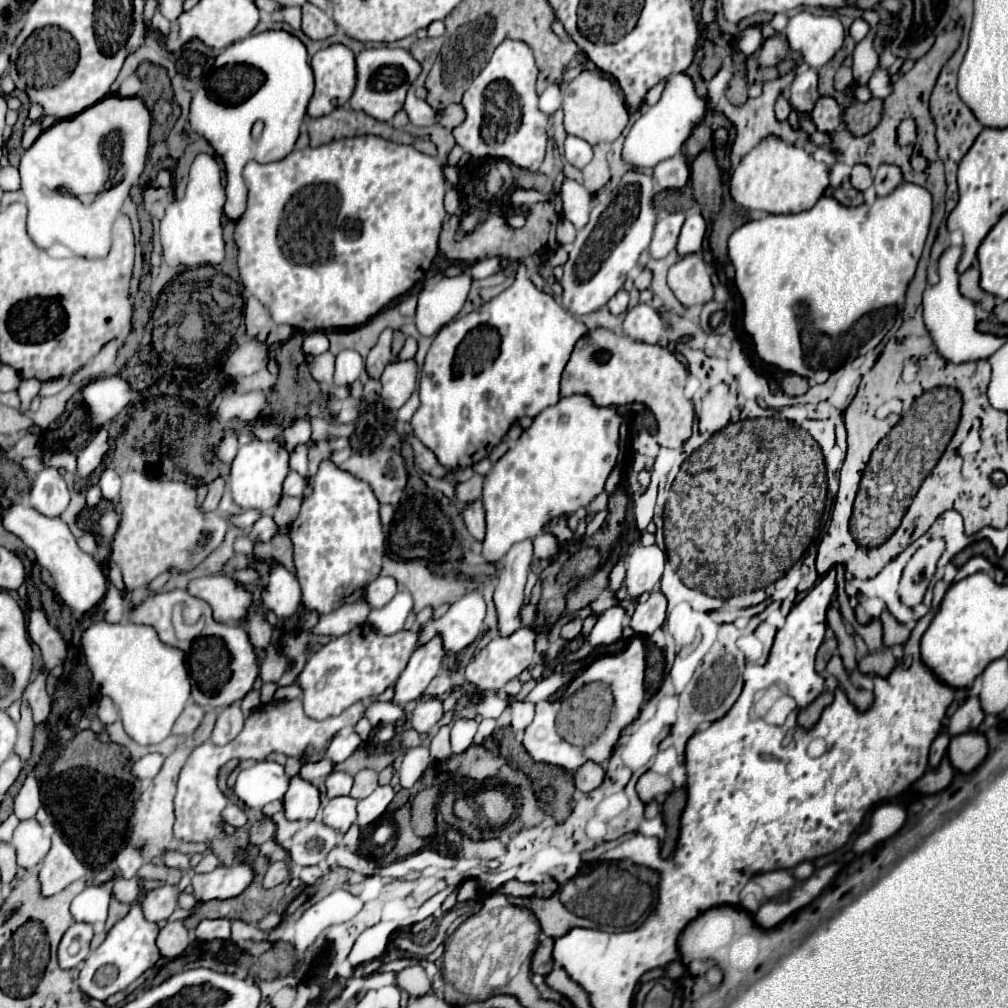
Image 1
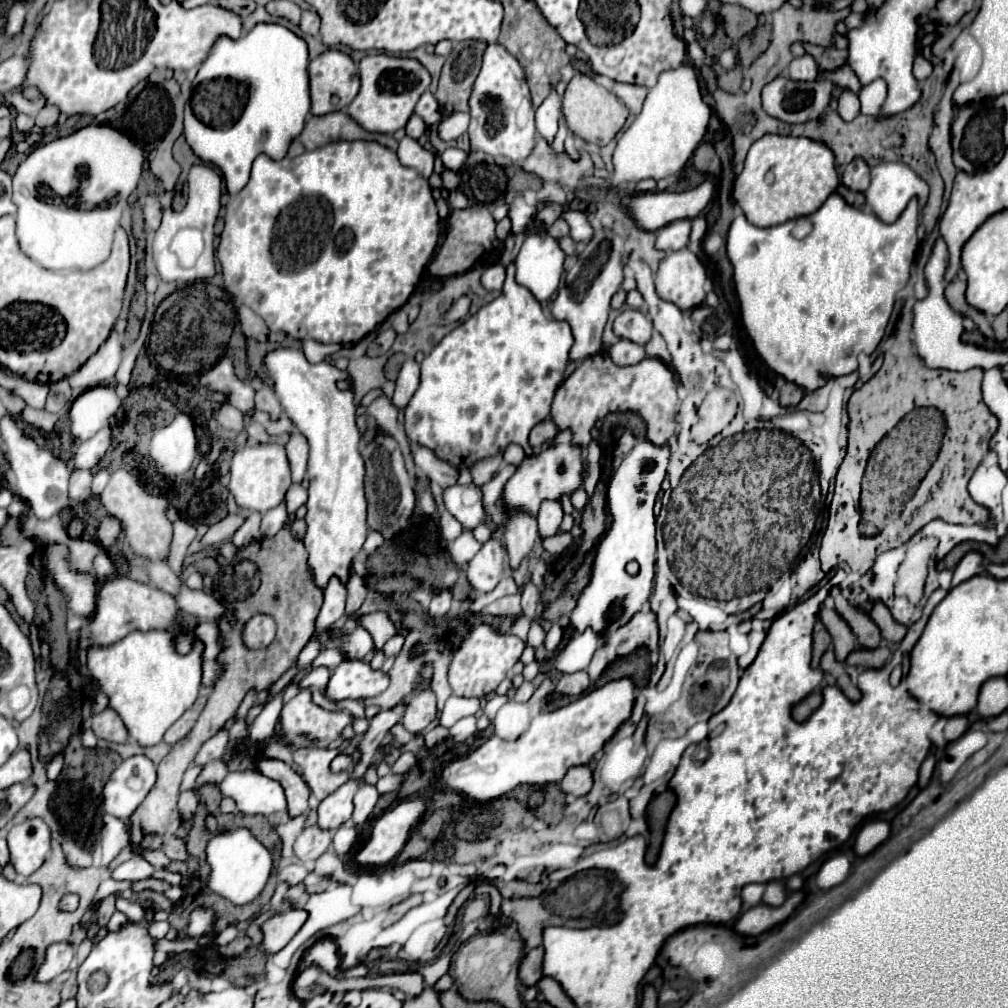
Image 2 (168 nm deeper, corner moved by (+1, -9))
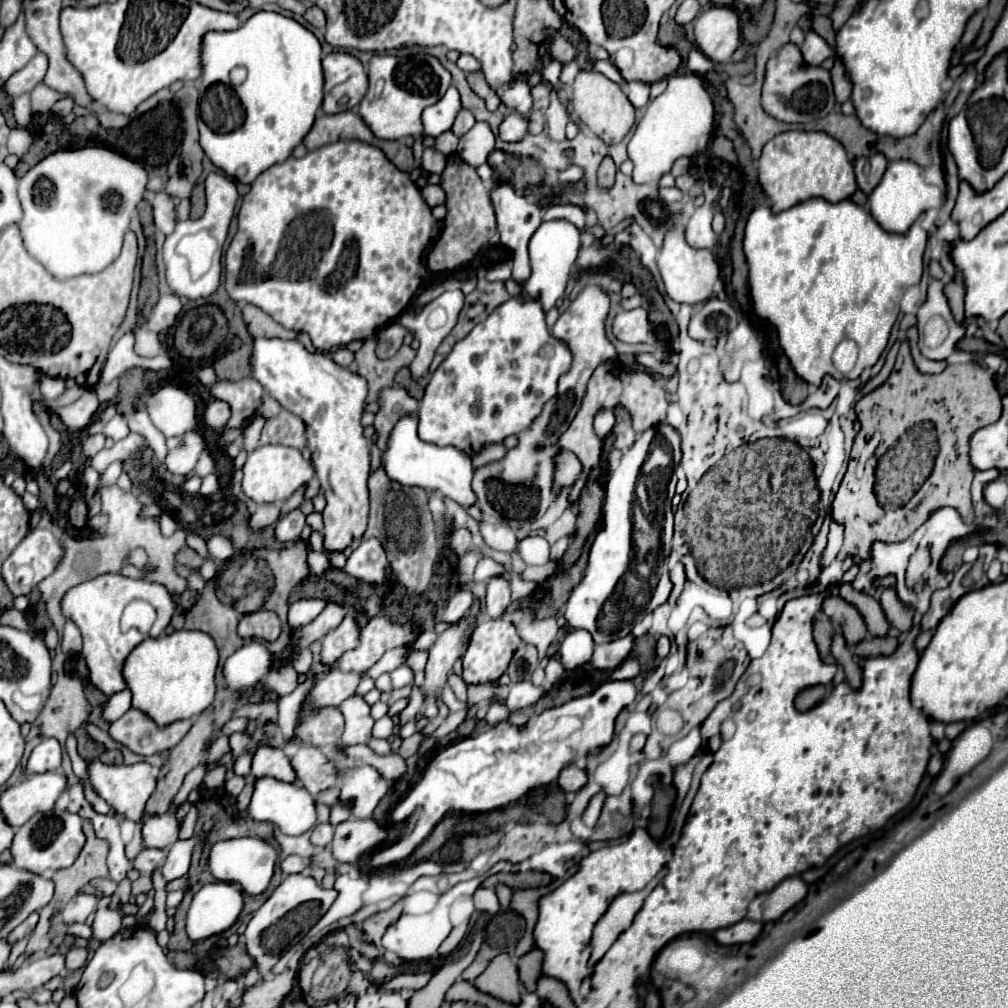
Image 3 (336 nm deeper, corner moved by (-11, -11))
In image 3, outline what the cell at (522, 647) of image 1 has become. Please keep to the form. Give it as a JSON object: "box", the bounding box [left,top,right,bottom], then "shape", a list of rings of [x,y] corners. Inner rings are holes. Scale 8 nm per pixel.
{"box":[462,619,520,685],"shape":[[[488,619],[480,623],[468,641],[466,653],[462,657],[462,679],[466,685],[484,685],[484,683],[496,683],[508,669],[514,653],[520,649],[520,635],[516,627],[508,619]]]}

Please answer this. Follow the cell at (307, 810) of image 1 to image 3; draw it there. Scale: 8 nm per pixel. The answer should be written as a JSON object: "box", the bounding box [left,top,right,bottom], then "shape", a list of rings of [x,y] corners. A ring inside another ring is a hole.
{"box":[252,745,298,783],"shape":[[[268,745],[256,749],[254,761],[252,761],[252,775],[254,777],[274,777],[278,781],[294,781],[294,783],[298,779],[284,751],[268,747]]]}

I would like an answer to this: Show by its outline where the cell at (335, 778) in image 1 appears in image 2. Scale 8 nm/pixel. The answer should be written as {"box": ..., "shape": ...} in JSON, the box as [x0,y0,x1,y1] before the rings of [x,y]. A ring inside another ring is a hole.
{"box":[292,747,348,801],"shape":[[[308,747],[308,749],[294,749],[292,757],[294,763],[300,769],[302,779],[314,793],[318,801],[322,801],[326,795],[334,793],[344,781],[348,781],[348,771],[332,773],[330,763],[336,755],[340,755],[340,749],[322,749],[322,747]]]}

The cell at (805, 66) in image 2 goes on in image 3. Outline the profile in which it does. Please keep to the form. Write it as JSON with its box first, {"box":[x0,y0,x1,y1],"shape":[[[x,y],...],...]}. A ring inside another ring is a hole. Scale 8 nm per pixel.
{"box":[800,31,832,65],"shape":[[[814,31],[806,33],[806,41],[804,41],[804,45],[800,49],[802,49],[802,57],[804,57],[804,61],[808,65],[820,65],[824,59],[832,57],[832,49]]]}

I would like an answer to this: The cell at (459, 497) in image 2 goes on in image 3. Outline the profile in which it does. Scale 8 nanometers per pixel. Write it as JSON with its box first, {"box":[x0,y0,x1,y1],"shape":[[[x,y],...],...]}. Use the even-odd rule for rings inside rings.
{"box":[382,417,476,509],"shape":[[[402,417],[388,443],[388,451],[382,455],[386,473],[390,479],[402,485],[418,485],[422,489],[436,489],[442,495],[454,499],[464,509],[476,503],[476,493],[470,487],[472,481],[472,463],[470,457],[464,455],[456,447],[438,447],[434,443],[426,443],[416,435],[416,417]]]}

